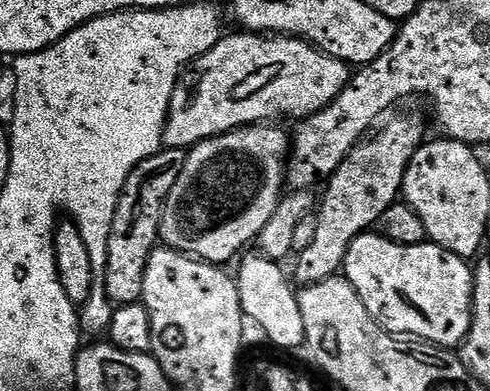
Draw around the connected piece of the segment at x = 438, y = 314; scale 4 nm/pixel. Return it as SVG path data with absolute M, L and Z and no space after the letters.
M366 232L351 240L343 267L343 277L353 285L359 300L363 300L363 308L367 308L370 316L394 336L410 334L413 337L410 339L425 344L460 347L473 323L473 266L434 242L426 240L414 246L404 246L391 241L384 233L377 233Z

